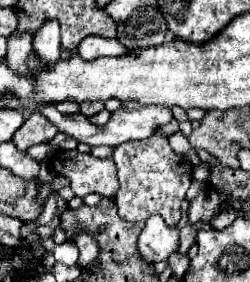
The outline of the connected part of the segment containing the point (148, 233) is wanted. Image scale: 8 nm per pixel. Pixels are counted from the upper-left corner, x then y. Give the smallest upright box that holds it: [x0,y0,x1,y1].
[138,216,180,262]

